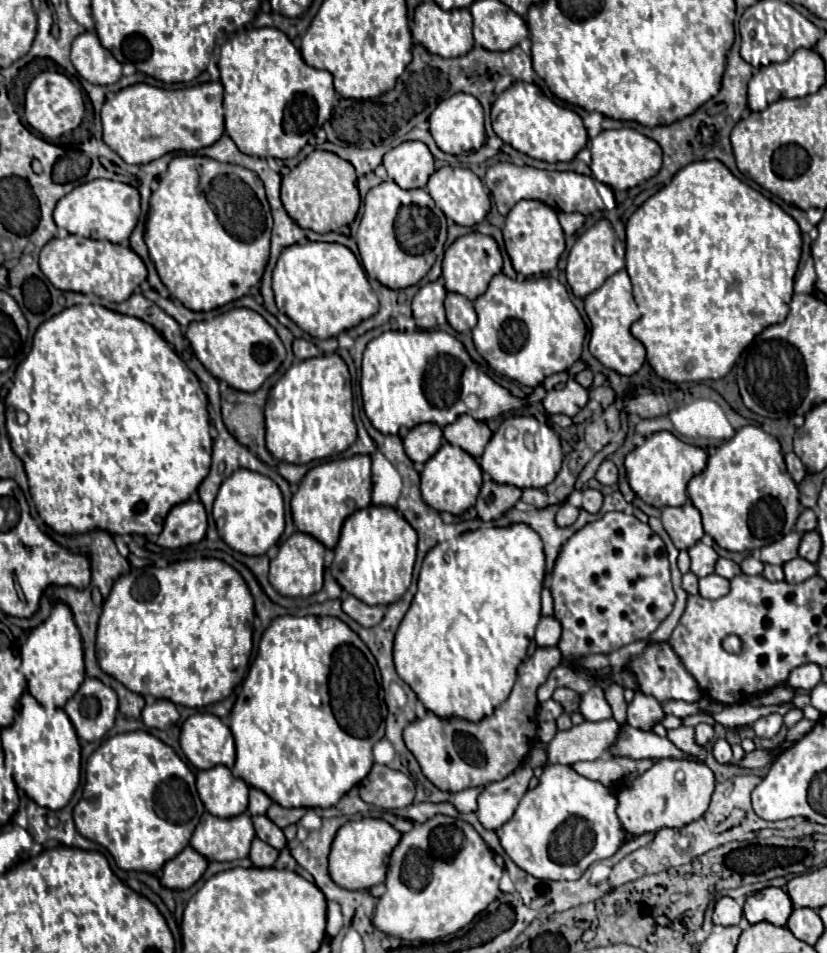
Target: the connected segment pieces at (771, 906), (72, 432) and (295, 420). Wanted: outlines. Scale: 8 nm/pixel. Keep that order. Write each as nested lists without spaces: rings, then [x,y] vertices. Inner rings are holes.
[[[764,888],[746,898],[744,916],[750,924],[770,922],[774,926],[786,926],[792,914],[792,900],[782,888]]]
[[[94,304],[66,308],[60,314],[46,320],[44,324],[40,324],[32,340],[32,350],[26,356],[26,360],[16,368],[14,386],[6,396],[6,430],[8,430],[8,438],[14,454],[24,464],[28,484],[30,484],[30,494],[34,498],[38,516],[48,528],[64,536],[86,534],[88,530],[108,530],[110,534],[120,534],[120,536],[160,534],[164,526],[164,518],[170,512],[170,508],[180,502],[186,502],[210,470],[212,438],[210,438],[210,422],[208,422],[208,396],[204,394],[196,374],[176,356],[176,352],[164,342],[164,338],[144,320],[134,316],[124,316]],[[18,410],[24,410],[30,416],[26,426],[20,426],[16,422]]]
[[[338,354],[296,362],[270,390],[266,402],[266,448],[288,464],[308,464],[342,454],[356,440],[350,372]]]

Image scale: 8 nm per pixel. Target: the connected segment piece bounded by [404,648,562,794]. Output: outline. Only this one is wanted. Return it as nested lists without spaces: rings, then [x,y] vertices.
[[[538,648],[534,656],[522,662],[518,668],[518,684],[510,696],[494,710],[492,716],[480,722],[466,722],[460,718],[442,720],[432,712],[426,712],[422,720],[414,720],[404,730],[404,742],[418,760],[422,774],[440,790],[460,792],[472,786],[486,786],[496,780],[504,780],[526,760],[532,750],[538,722],[536,722],[536,690],[542,686],[562,660],[558,648]]]

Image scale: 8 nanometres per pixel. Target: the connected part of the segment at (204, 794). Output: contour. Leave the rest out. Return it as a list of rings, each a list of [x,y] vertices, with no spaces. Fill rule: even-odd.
[[[226,766],[200,770],[196,788],[206,810],[218,818],[232,818],[248,810],[248,784],[236,778]]]

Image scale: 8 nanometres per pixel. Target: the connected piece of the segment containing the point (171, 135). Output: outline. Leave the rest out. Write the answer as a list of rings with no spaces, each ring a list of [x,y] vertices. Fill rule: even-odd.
[[[206,82],[190,88],[164,90],[150,84],[134,84],[102,106],[102,140],[128,164],[148,164],[170,152],[196,152],[208,148],[224,134],[222,84]]]

